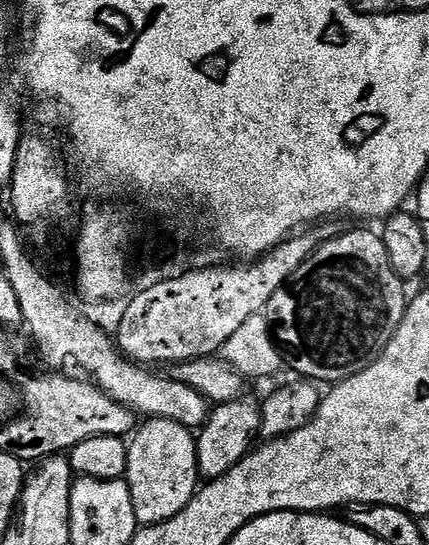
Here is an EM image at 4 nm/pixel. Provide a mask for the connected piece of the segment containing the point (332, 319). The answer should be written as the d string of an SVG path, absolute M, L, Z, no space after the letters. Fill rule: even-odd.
M377 230L350 231L347 235L339 233L334 238L329 239L327 243L322 244L310 254L308 261L304 261L304 265L300 265L300 269L296 269L296 273L292 273L292 277L283 287L276 289L272 301L268 301L266 306L264 316L270 325L270 334L272 334L274 343L282 355L285 366L287 368L290 366L295 371L293 374L303 379L317 381L322 385L337 385L342 380L360 373L367 363L375 363L383 349L388 345L388 341L392 341L392 337L406 312L408 294L406 295L406 291L402 287L405 287L404 281L392 269L392 265L388 261L388 249L384 249L384 241Z

